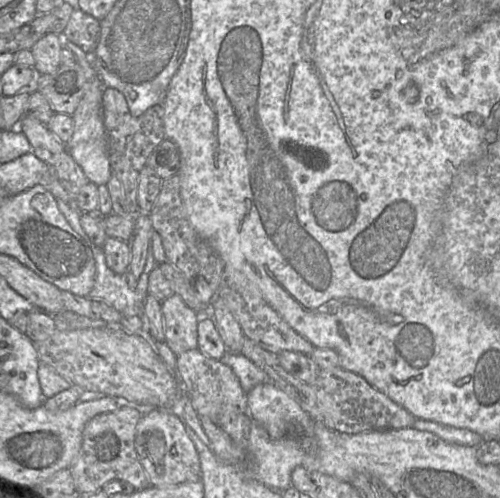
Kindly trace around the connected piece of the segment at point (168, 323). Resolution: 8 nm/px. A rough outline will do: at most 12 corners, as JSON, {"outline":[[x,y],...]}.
{"outline":[[176,294],[161,302],[164,342],[198,348],[200,314]]}

